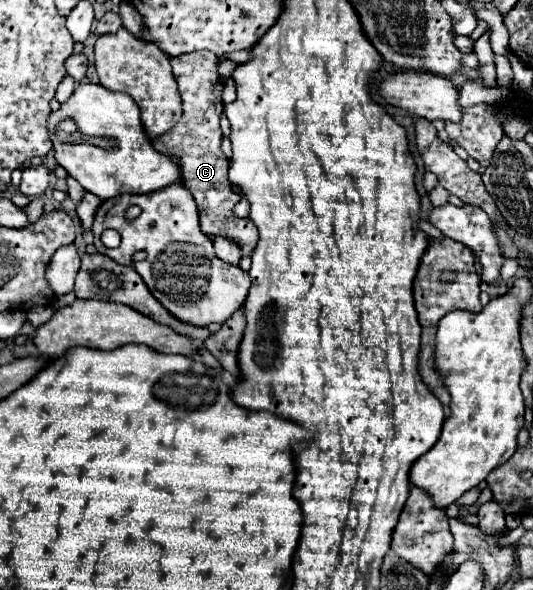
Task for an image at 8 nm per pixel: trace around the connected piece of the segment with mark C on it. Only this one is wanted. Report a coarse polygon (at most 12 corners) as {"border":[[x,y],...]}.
{"border":[[221,57],[171,59],[183,119],[153,147],[183,163],[201,231],[251,255],[257,227],[221,151]]}

